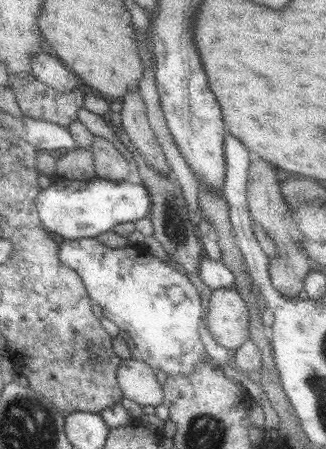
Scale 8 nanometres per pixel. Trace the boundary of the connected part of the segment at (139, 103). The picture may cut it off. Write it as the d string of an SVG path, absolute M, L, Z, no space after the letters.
M127 90L123 96L122 125L130 136L130 141L137 147L149 166L156 168L160 173L168 177L174 176L167 167L166 154L161 146L156 132L148 121L147 106L143 102L143 96L137 90Z

